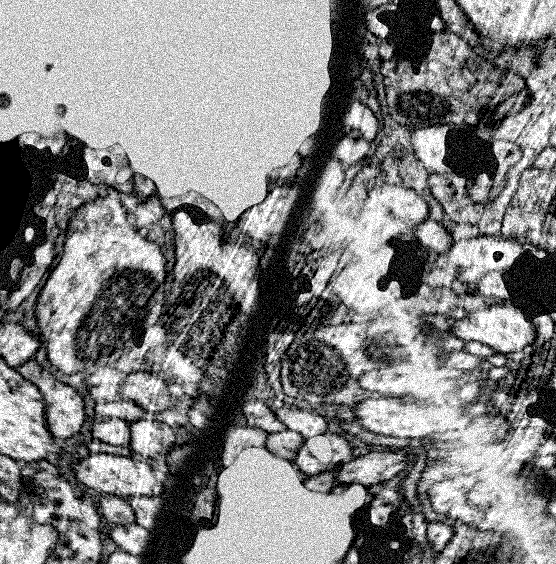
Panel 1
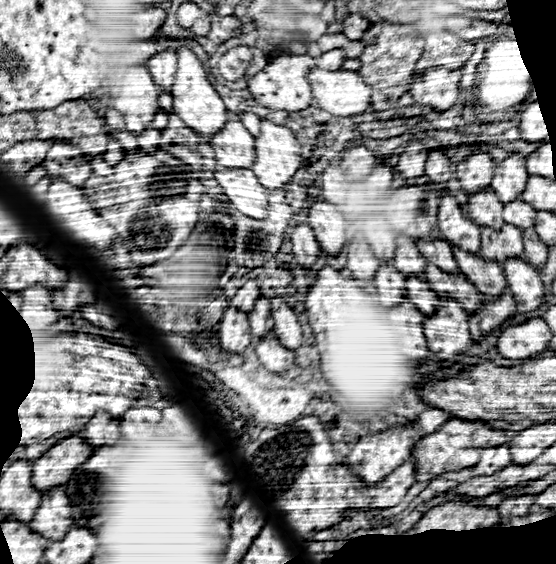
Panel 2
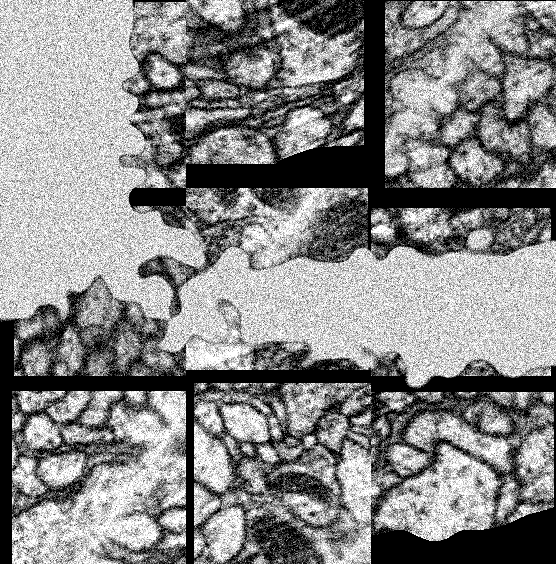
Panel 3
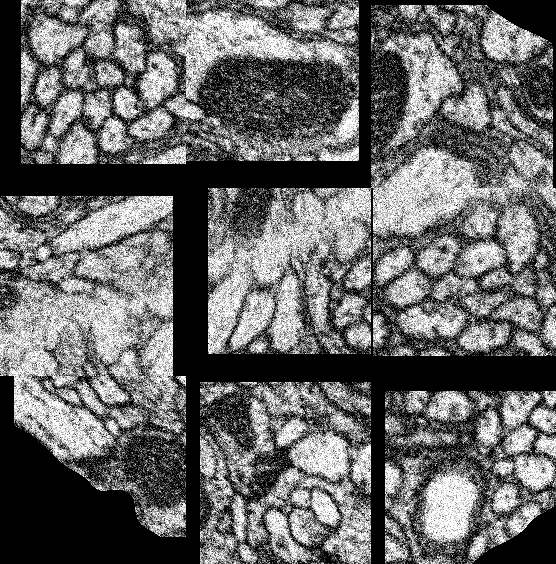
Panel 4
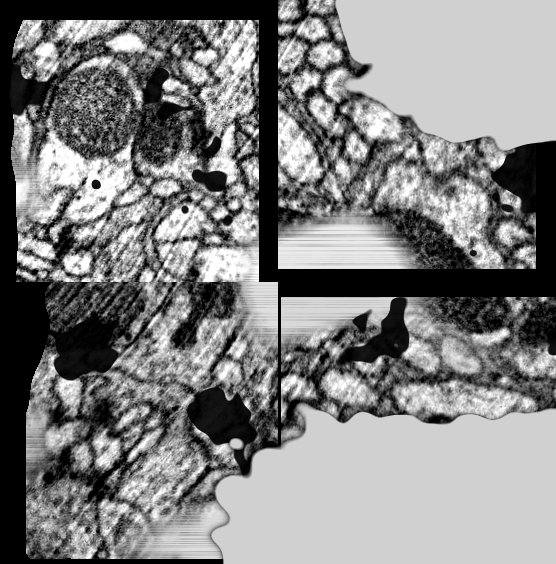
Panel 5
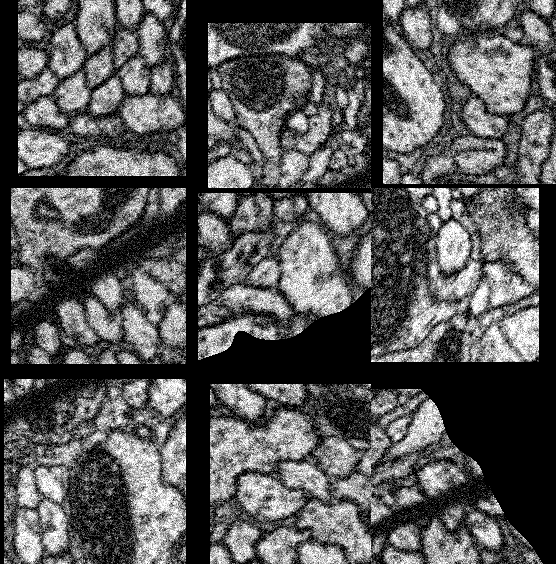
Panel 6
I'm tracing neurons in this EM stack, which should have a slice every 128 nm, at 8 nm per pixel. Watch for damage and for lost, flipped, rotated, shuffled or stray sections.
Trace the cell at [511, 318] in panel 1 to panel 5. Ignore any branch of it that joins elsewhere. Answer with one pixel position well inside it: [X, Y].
[188, 219]

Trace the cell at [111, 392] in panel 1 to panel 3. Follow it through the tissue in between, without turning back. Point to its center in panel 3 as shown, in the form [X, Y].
[398, 397]

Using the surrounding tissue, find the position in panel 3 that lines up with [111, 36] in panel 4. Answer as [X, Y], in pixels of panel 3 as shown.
[500, 160]

